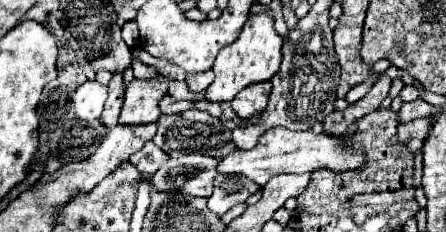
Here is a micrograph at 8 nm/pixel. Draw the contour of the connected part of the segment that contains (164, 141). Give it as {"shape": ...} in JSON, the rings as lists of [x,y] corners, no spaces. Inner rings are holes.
{"shape":[[[190,108],[180,114],[172,114],[172,116],[162,114],[156,124],[158,124],[158,132],[152,138],[152,142],[160,146],[170,158],[178,158],[182,154],[196,154],[196,152],[210,154],[214,158],[226,158],[236,150],[236,144],[232,142],[232,130],[222,128],[220,118],[210,116],[208,112],[200,112],[196,108]]]}

